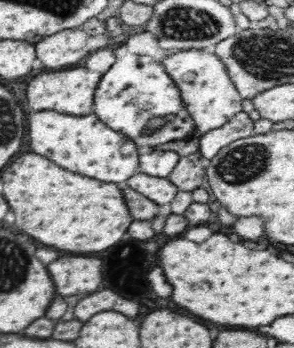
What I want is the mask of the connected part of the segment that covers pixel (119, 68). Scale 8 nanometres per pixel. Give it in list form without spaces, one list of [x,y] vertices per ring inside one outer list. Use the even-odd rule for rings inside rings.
[[[126,45],[115,49],[114,52],[116,55],[115,63],[102,74],[97,84],[97,91],[95,91],[95,113],[97,113],[99,119],[109,128],[133,140],[133,143],[137,144],[140,150],[148,150],[156,145],[163,145],[163,143],[169,143],[169,141],[177,141],[193,136],[195,122],[185,111],[180,96],[180,89],[176,86],[172,77],[165,71],[161,62],[148,55],[137,55],[127,50]],[[169,115],[173,117],[171,121],[165,123],[159,130],[149,135],[145,134],[145,127],[147,127],[149,119],[153,119],[153,117],[169,117]]]

